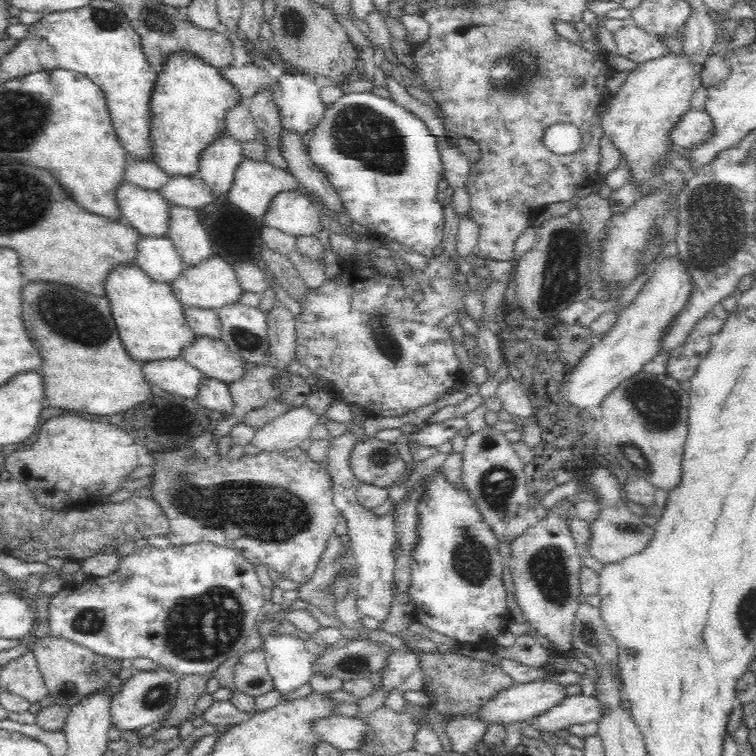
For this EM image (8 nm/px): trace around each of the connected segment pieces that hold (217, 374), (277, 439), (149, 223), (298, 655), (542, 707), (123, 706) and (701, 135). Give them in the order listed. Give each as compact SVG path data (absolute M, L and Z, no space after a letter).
M197 336L196 340L183 350L182 356L190 366L200 370L205 377L224 382L227 385L238 382L246 372L244 359L230 351L221 339Z
M307 404L290 406L284 414L271 420L255 432L252 443L262 451L284 451L297 448L310 438L312 428L318 424L316 414Z
M124 182L118 189L117 199L125 223L142 238L169 238L172 204L160 192Z
M292 636L262 638L267 671L272 677L273 690L288 696L304 686L314 675L310 653L304 642Z
M539 676L532 682L515 682L510 688L502 689L490 702L484 705L481 712L482 721L486 723L494 721L494 723L510 726L512 723L526 721L561 705L561 702L564 702L569 696L566 685L559 684L549 677Z
M162 668L156 671L135 671L119 694L110 701L110 724L124 735L134 733L167 716L174 708L177 696L178 679L173 672Z
M690 109L679 122L671 138L673 143L692 152L694 149L707 145L715 135L715 124L705 110Z

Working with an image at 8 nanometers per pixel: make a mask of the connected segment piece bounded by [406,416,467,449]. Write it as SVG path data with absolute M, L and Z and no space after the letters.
M464 417L446 419L441 423L427 424L420 432L406 436L406 446L428 446L437 448L449 441L457 431L467 427Z

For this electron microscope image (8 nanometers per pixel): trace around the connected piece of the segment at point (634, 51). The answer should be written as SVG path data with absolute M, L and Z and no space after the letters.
M626 23L615 33L618 54L636 63L647 63L671 54L670 48L649 36L633 23Z

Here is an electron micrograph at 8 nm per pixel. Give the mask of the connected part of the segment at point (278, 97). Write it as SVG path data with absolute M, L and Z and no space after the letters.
M286 72L277 83L271 96L280 115L282 130L301 140L318 128L327 106L321 100L318 86L302 74Z

